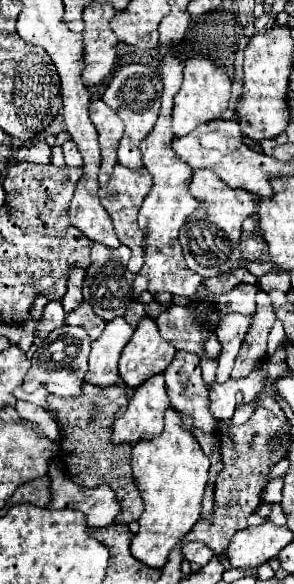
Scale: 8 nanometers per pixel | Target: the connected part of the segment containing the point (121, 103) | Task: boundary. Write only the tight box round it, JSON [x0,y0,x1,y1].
[102,63,160,167]

